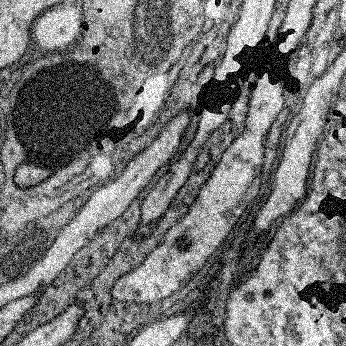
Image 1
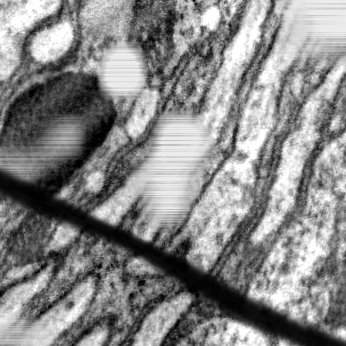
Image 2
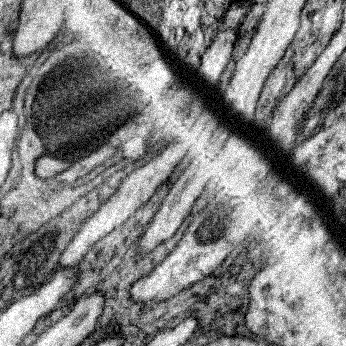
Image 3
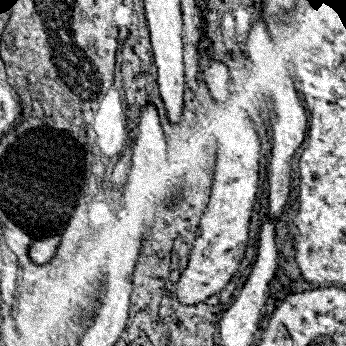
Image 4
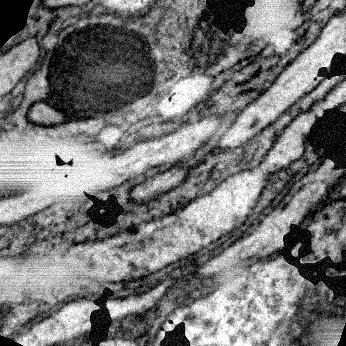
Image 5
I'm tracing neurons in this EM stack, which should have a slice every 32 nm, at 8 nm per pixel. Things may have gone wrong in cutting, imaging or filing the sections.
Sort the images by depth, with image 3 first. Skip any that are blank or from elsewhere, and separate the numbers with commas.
3, 2, 1, 5, 4

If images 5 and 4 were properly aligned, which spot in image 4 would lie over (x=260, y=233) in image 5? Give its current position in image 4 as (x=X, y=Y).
(x=280, y=130)

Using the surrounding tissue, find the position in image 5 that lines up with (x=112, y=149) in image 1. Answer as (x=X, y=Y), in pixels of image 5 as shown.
(x=128, y=125)

